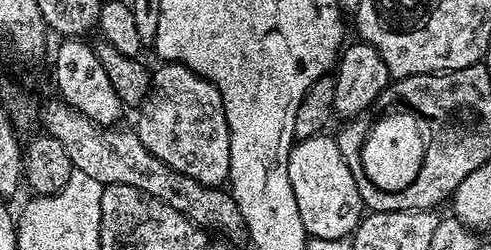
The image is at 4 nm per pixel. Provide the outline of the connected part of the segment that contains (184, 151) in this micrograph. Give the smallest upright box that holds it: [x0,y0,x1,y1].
[137,63,229,186]

